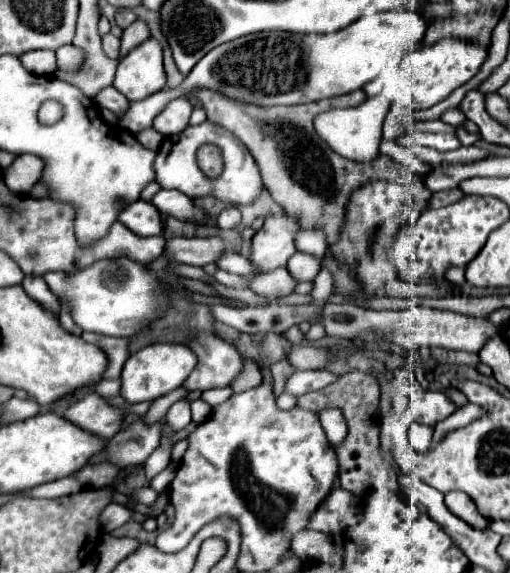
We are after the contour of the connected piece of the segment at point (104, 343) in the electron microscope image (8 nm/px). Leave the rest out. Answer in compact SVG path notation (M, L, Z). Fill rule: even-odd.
M83 332L81 336L85 342L91 342L95 346L99 346L105 354L107 354L107 370L103 372L101 380L113 380L113 378L119 378L121 374L121 368L129 356L125 344L127 344L127 338L109 338L109 336L97 336L97 334L89 334L89 332Z

